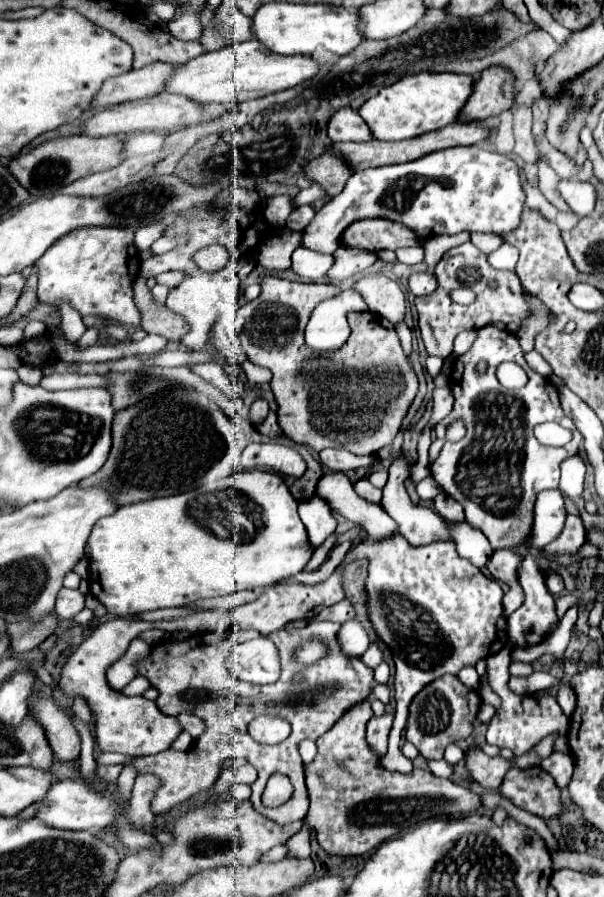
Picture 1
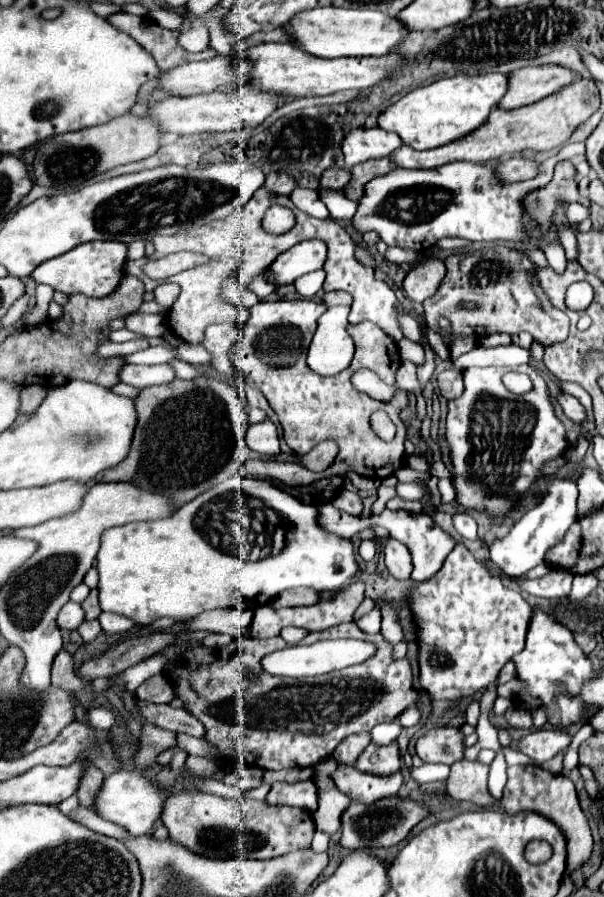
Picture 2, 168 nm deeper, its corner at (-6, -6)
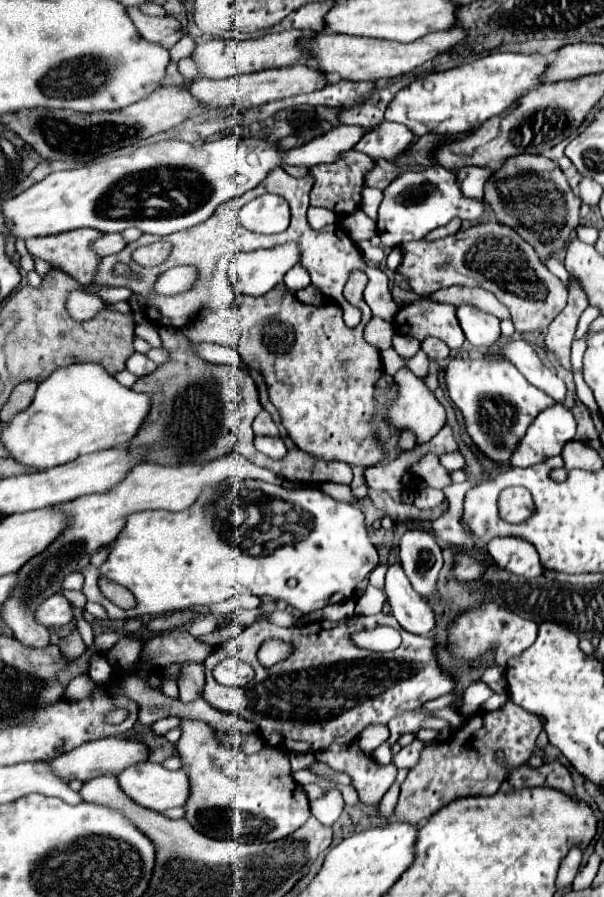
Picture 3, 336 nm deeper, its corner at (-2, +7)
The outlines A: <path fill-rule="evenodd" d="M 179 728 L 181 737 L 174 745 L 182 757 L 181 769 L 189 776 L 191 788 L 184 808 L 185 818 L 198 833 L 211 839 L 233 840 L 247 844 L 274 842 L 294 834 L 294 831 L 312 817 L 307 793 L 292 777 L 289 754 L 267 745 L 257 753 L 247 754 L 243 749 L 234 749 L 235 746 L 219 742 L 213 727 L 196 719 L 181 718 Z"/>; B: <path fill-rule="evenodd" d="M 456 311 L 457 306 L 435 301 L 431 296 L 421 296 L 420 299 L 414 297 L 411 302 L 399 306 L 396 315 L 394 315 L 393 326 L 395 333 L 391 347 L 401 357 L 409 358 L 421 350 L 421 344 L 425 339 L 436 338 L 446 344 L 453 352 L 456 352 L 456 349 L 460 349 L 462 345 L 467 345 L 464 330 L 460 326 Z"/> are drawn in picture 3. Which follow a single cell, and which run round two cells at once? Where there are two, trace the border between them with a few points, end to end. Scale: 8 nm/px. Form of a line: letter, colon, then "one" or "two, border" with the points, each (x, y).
A: one
B: two, border (395, 332), (413, 337), (420, 344)

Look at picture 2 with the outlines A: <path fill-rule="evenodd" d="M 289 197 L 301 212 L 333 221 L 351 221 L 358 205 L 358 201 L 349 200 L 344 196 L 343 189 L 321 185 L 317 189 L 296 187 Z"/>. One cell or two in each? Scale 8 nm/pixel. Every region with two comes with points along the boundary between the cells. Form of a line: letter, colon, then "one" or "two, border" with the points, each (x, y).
A: two, border (317, 189), (317, 195), (328, 211), (329, 219)

